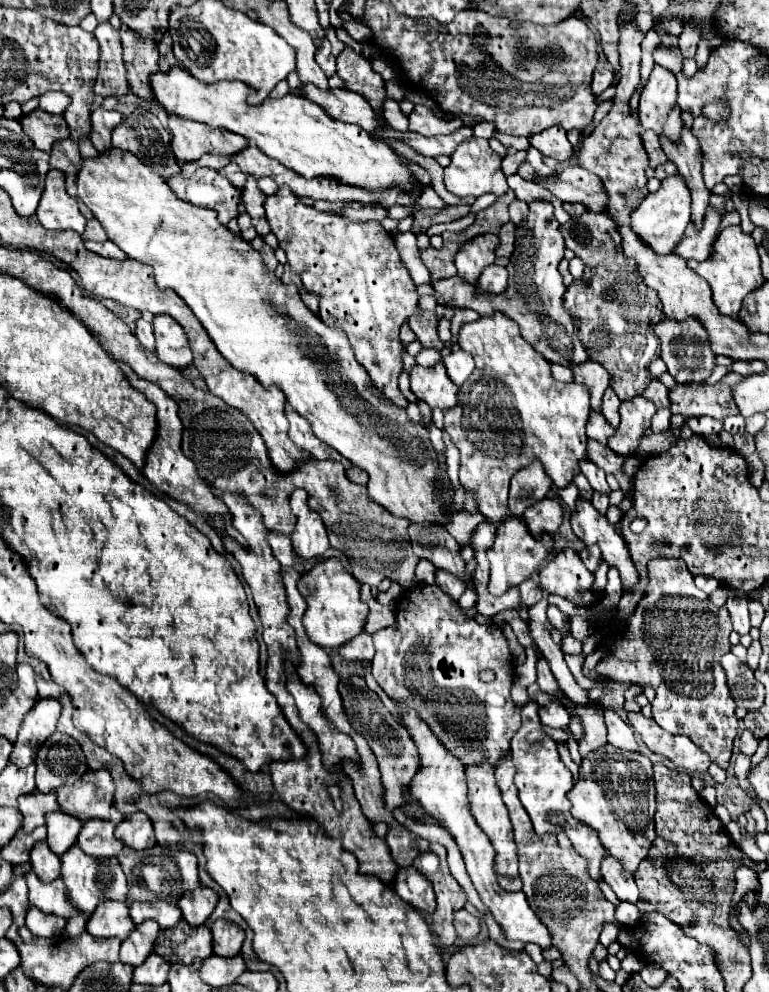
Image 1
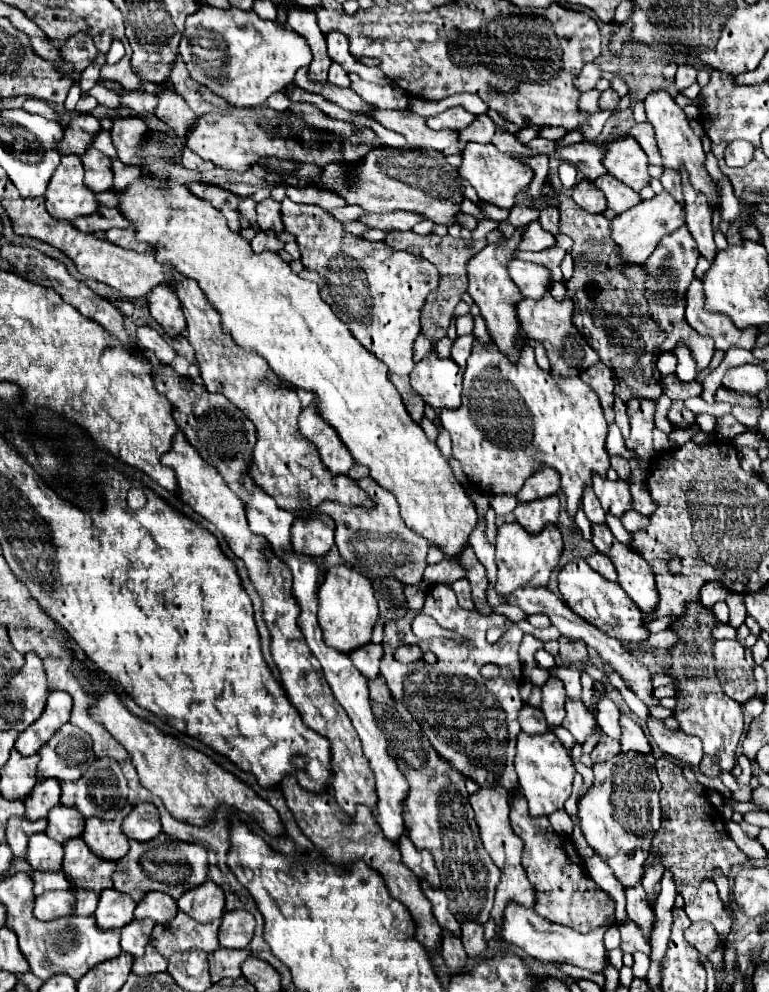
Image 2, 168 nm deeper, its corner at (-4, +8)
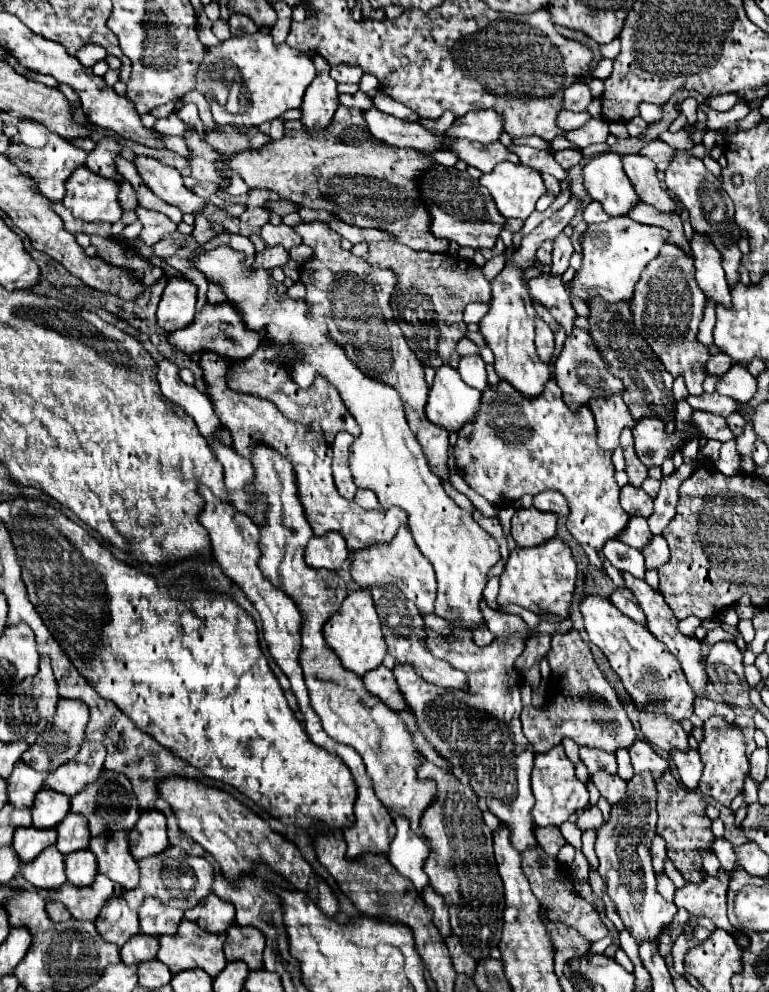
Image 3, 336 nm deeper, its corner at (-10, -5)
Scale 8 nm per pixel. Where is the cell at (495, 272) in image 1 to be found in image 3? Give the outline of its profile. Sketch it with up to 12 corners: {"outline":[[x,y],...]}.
{"outline":[[550,273],[530,279],[530,291],[554,315],[566,335],[576,311]]}

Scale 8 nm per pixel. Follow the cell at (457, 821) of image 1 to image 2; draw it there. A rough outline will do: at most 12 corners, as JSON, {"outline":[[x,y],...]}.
{"outline":[[508,902],[500,934],[542,962],[606,966],[602,936]]}

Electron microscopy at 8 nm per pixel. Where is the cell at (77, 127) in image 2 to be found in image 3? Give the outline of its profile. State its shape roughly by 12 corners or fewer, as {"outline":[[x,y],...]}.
{"outline":[[104,137],[86,167],[102,177],[122,183],[116,157],[122,145]]}

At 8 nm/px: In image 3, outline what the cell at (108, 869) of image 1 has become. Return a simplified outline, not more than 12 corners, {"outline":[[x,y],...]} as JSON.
{"outline":[[90,849],[66,857],[66,877],[88,887],[98,871]]}

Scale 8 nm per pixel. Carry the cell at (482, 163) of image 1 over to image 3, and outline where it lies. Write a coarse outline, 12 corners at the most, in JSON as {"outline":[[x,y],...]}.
{"outline":[[498,163],[480,183],[506,219],[526,219],[546,191],[538,171]]}

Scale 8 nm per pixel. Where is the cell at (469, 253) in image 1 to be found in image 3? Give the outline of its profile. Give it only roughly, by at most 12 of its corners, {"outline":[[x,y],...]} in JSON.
{"outline":[[570,201],[522,239],[490,283],[480,333],[496,375],[524,397],[542,393],[548,365],[534,345],[536,309],[522,269],[580,209]]}

